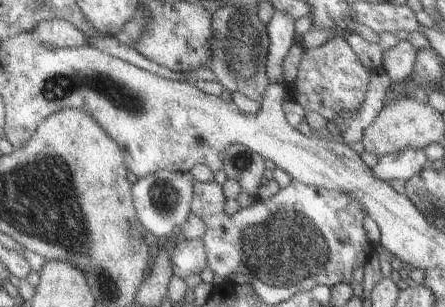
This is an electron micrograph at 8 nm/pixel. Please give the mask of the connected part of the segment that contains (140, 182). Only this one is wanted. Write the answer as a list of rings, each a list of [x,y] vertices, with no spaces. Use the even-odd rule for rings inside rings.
[[[158,170],[138,178],[130,187],[130,201],[141,227],[160,241],[173,240],[179,226],[190,214],[190,197],[194,181],[189,172],[165,170]]]

